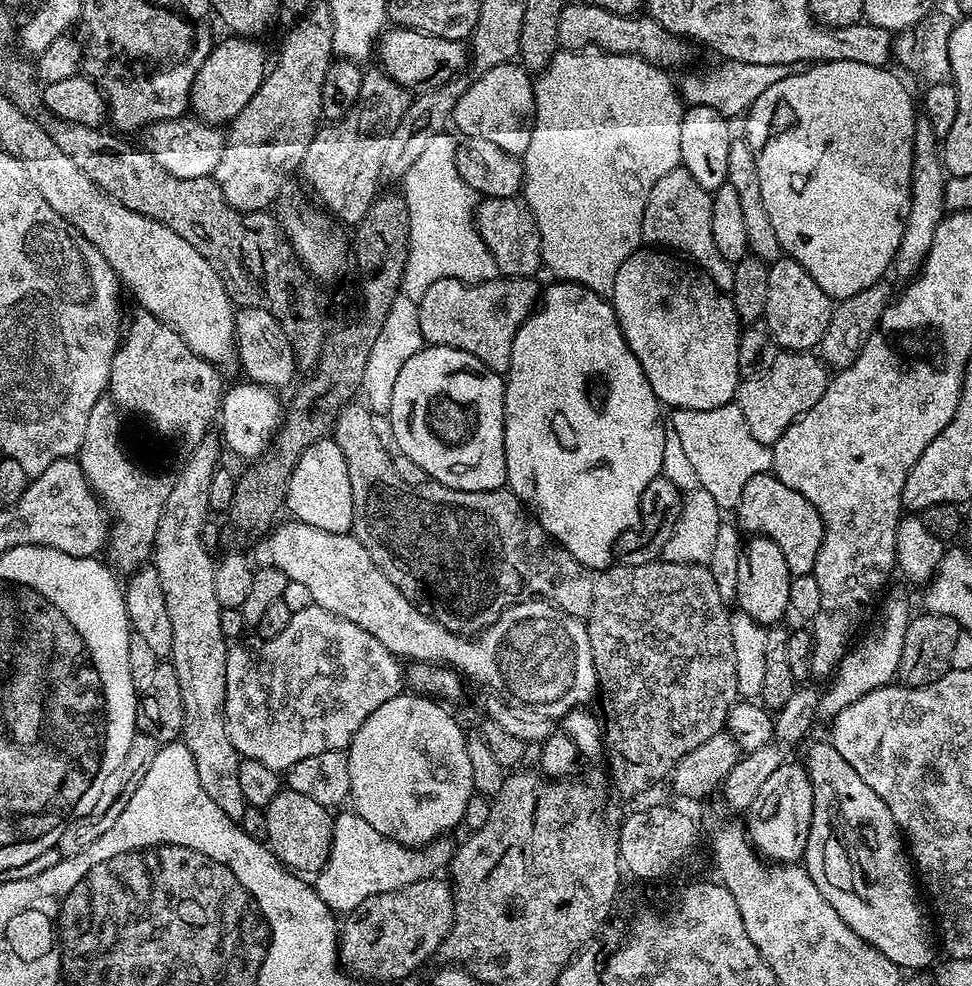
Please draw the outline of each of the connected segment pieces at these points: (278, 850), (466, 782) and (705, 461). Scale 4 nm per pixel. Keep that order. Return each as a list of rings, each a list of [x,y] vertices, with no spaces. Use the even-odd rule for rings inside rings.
[[[284,788],[275,796],[274,801],[267,805],[264,817],[266,842],[276,859],[298,874],[317,875],[325,866],[331,849],[334,819],[331,811],[306,794]]]
[[[401,694],[390,698],[362,722],[358,734],[354,734],[346,749],[351,807],[357,815],[366,818],[378,834],[408,848],[419,850],[433,840],[441,839],[451,828],[459,829],[474,795],[466,732],[444,708],[447,707],[430,696]]]
[[[735,402],[714,410],[675,409],[670,416],[670,432],[680,443],[680,452],[688,459],[696,484],[709,492],[722,510],[735,509],[750,478],[769,471],[772,467],[772,449],[758,442],[742,418],[742,410]]]

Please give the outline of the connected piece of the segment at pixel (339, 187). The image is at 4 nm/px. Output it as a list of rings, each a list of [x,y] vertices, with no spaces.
[[[383,70],[364,72],[358,102],[340,120],[325,123],[316,129],[316,137],[306,150],[302,165],[304,180],[316,195],[321,209],[333,221],[355,226],[362,222],[378,195],[376,186],[382,182],[382,161],[390,138],[402,122],[402,114],[412,105],[409,89],[401,86]]]

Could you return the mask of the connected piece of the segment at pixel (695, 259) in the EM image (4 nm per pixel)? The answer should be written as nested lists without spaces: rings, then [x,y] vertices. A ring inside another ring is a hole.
[[[683,166],[670,170],[670,174],[665,174],[663,178],[658,178],[658,182],[654,182],[654,190],[650,190],[650,198],[646,198],[646,206],[642,214],[642,240],[645,245],[655,246],[660,250],[671,250],[681,257],[689,256],[684,258],[691,261],[700,271],[705,272],[720,287],[721,292],[728,294],[734,286],[734,265],[726,258],[722,258],[718,246],[714,246],[714,233],[710,226],[711,209],[711,192],[698,186],[698,182],[694,182],[693,176]]]

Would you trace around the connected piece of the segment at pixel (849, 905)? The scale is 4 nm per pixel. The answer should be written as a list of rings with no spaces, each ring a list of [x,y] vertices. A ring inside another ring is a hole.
[[[831,742],[809,746],[806,771],[812,784],[812,825],[802,866],[810,874],[814,886],[818,886],[822,898],[826,898],[826,902],[838,910],[838,918],[842,918],[842,922],[846,922],[846,926],[850,926],[858,938],[886,954],[890,962],[902,970],[931,969],[932,959],[936,956],[932,949],[934,928],[928,925],[928,916],[920,905],[920,896],[916,893],[918,880],[900,827],[894,822],[894,814],[890,814],[886,802],[882,802],[882,798],[878,798],[878,794],[874,794],[866,782],[862,782],[858,770],[854,770],[854,766],[850,766],[850,762],[838,754]]]

